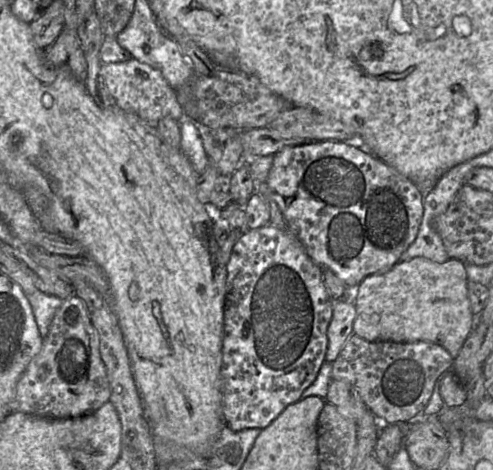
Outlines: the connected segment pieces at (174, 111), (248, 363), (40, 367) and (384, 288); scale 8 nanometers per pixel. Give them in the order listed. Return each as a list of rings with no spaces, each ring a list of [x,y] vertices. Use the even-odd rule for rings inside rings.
[[[136,59],[117,63],[101,63],[99,73],[117,107],[137,115],[152,127],[156,127],[162,118],[172,118],[181,122],[184,118],[176,91],[163,78],[160,70],[153,69]]]
[[[268,224],[264,227],[248,230],[233,247],[227,264],[226,293],[224,302],[224,332],[222,342],[222,361],[220,367],[221,407],[224,425],[232,431],[247,428],[263,429],[267,427],[288,405],[300,400],[301,394],[316,379],[325,361],[328,338],[327,330],[332,319],[333,300],[331,299],[322,274],[322,267],[308,255],[304,245],[291,229],[280,230]]]
[[[71,295],[70,297],[62,300],[62,304],[60,308],[57,310],[50,324],[49,332],[46,335],[46,337],[42,340],[40,351],[32,358],[32,360],[29,362],[28,366],[20,376],[16,385],[16,394],[11,403],[11,413],[23,412],[30,415],[37,415],[39,417],[47,417],[47,418],[79,417],[99,408],[105,402],[109,401],[109,397],[110,397],[110,389],[107,380],[106,369],[100,356],[99,342],[98,342],[96,330],[94,329],[91,323],[90,316],[88,314],[84,302],[77,296]]]
[[[424,257],[399,261],[387,271],[365,277],[353,290],[352,300],[356,310],[353,333],[368,342],[434,343],[442,346],[455,359],[476,324],[468,299],[467,282],[464,264],[457,259],[448,259],[444,263]]]

